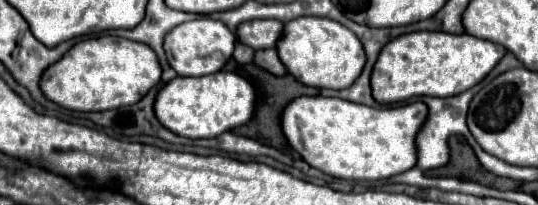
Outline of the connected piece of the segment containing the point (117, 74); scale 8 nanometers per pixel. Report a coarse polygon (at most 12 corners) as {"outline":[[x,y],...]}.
{"outline":[[133,40],[77,42],[41,92],[77,112],[139,102],[161,80]]}

